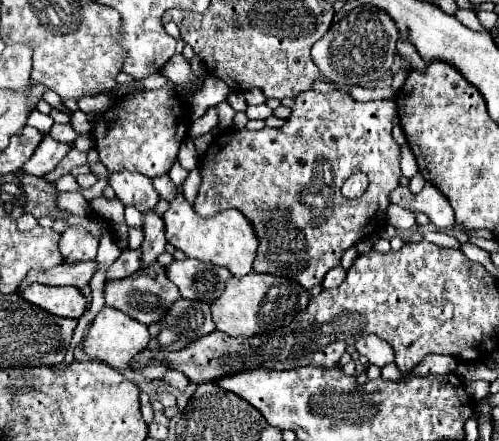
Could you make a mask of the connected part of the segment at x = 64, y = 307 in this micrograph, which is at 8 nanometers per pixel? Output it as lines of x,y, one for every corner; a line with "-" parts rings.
33,283
17,291
25,301
59,317
79,319
85,313
85,297
77,287
49,287

